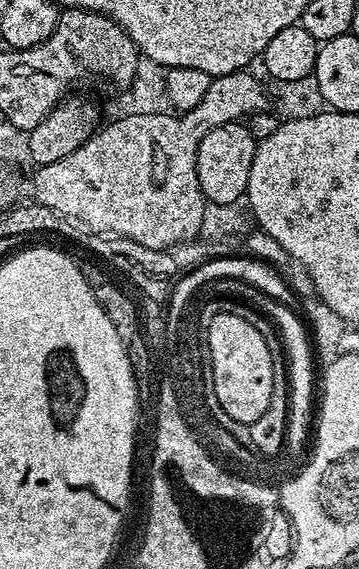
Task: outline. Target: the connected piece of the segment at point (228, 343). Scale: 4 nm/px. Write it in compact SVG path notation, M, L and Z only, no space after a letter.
M219 313L209 326L209 352L219 406L223 406L235 422L247 425L255 422L255 418L260 418L267 406L271 406L271 355L262 335L246 319L236 314Z

